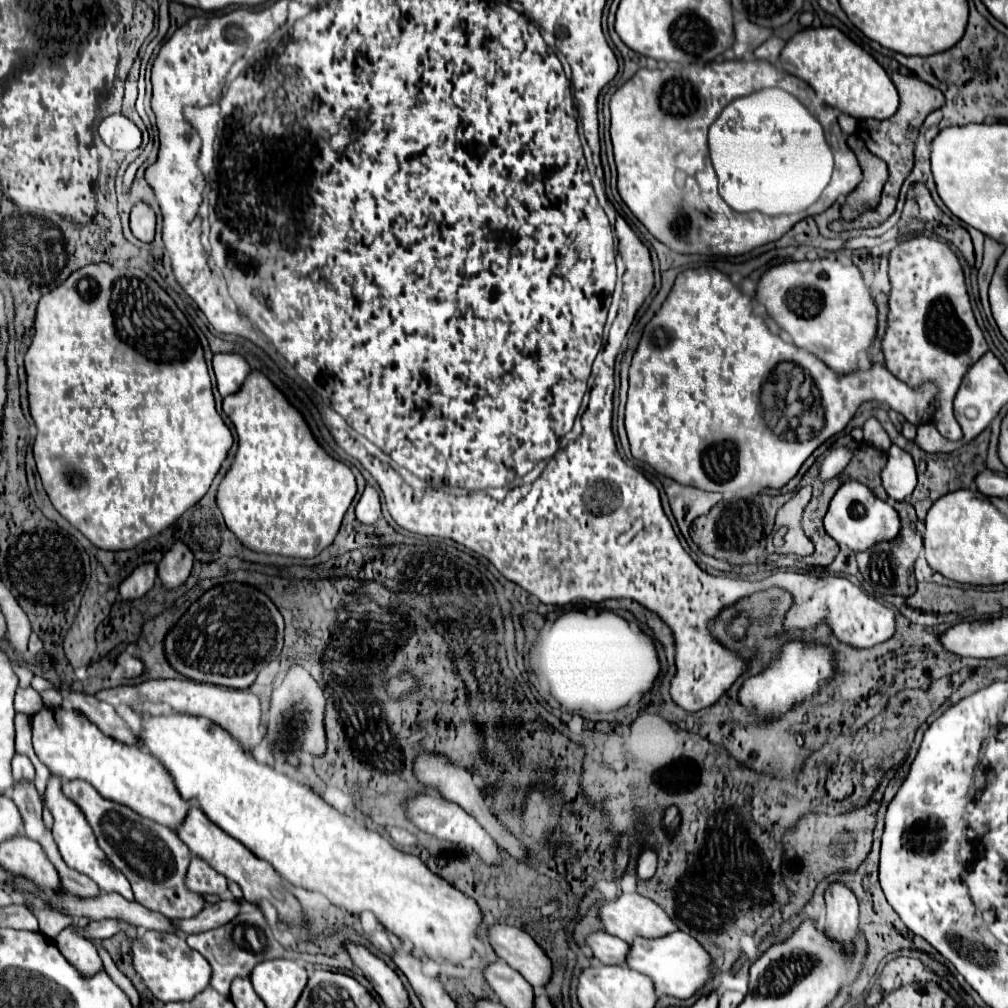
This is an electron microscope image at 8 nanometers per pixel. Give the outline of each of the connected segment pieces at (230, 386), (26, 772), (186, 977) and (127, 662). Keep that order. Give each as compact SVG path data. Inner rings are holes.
M215 354L213 370L215 370L219 394L223 398L237 394L241 384L249 376L249 364L237 354Z
M15 754L11 766L13 766L13 780L15 780L15 784L19 784L19 782L33 782L35 780L35 768L33 768L33 764L31 764L31 760L27 756Z
M145 930L135 938L131 952L135 972L143 978L147 990L161 1002L193 1000L195 994L209 986L211 976L209 962L199 952L193 952L193 948L189 948L185 940L179 938L177 934Z
M123 652L123 654L117 658L117 664L127 670L127 676L129 676L129 678L139 678L139 676L143 674L143 670L145 670L143 662L141 662L139 658L129 656L127 652Z

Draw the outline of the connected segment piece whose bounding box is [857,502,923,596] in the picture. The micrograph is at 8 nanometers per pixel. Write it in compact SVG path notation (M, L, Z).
M891 502L897 514L901 516L901 532L897 534L897 540L881 542L875 544L869 550L863 550L857 554L857 564L859 570L865 578L865 582L879 594L899 594L899 596L909 596L915 592L917 580L913 574L913 562L917 560L921 548L923 548L923 536L917 530L917 516L915 508L909 502Z

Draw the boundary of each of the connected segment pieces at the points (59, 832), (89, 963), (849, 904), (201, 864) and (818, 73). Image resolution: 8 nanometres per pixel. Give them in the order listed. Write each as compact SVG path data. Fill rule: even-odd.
M51 776L49 784L47 784L47 790L45 790L45 804L47 808L51 810L53 818L55 818L55 824L53 824L53 838L59 846L59 852L65 860L65 864L85 876L89 876L99 888L101 892L119 892L121 896L125 896L127 900L133 900L133 892L131 892L131 886L129 886L129 880L117 870L113 868L113 864L109 864L107 856L101 852L101 848L97 846L95 842L95 834L93 830L89 828L89 822L85 820L83 812L69 800L65 800L63 792L61 792L61 780L57 776Z
M67 926L65 930L59 932L59 936L55 938L57 948L61 950L61 954L83 974L83 976L93 976L93 972L99 972L103 968L101 958L95 950L95 946L83 938L77 928Z
M833 882L825 890L827 902L827 918L825 918L825 932L843 944L851 944L853 936L857 934L859 922L859 904L857 896L847 884Z
M193 856L189 870L185 874L185 886L197 894L217 894L227 896L227 880L215 868L211 868L203 858Z
M833 26L805 28L797 32L785 44L777 64L785 72L805 80L831 108L849 114L857 120L885 120L897 112L899 96L889 74L877 64L873 56L869 56L861 46L857 46Z

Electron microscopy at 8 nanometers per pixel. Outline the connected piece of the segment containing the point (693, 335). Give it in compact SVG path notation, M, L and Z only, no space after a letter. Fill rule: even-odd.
M689 268L677 276L669 298L645 326L643 338L633 354L625 428L633 458L647 462L659 474L681 484L709 492L735 492L757 484L783 488L799 472L811 452L827 438L841 432L867 400L889 404L911 424L919 426L921 422L929 422L937 408L939 384L927 382L919 388L911 388L881 364L853 374L833 374L833 370L813 354L771 334L765 320L753 312L751 296L743 294L727 274L715 268ZM793 388L795 406L789 396Z

